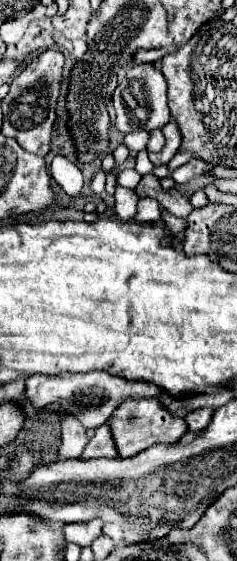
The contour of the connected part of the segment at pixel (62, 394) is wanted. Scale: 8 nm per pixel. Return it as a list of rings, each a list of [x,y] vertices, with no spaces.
[[[88,372],[88,374],[58,374],[58,376],[40,376],[34,374],[26,380],[26,396],[34,408],[44,408],[46,404],[68,404],[68,412],[74,414],[86,428],[98,428],[108,422],[110,414],[126,398],[156,398],[162,394],[162,388],[148,382],[130,382],[124,378],[110,376],[106,372]]]

